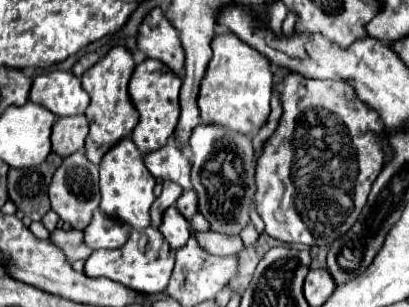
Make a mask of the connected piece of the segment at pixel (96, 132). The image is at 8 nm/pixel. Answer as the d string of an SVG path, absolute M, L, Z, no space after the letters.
M113 47L103 59L99 59L91 69L87 69L81 77L81 83L83 83L83 89L89 93L91 97L91 103L85 111L89 123L91 123L91 131L89 131L89 137L85 141L85 155L91 163L99 165L101 157L115 145L119 143L123 137L131 135L131 131L135 129L137 121L139 121L139 115L129 99L129 91L127 91L127 85L129 85L129 79L131 79L131 73L135 69L135 63L133 63L133 57L131 57L131 51L127 47Z

